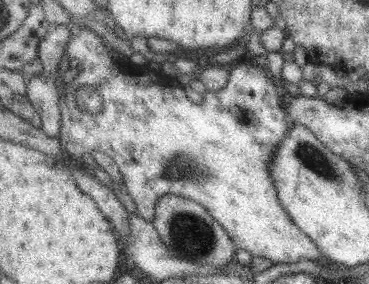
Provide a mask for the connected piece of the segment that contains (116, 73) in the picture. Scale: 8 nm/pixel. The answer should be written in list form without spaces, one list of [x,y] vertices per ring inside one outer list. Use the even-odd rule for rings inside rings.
[[[86,28],[77,30],[76,36],[69,43],[66,65],[76,64],[82,67],[77,78],[65,86],[67,94],[61,101],[63,111],[61,141],[69,153],[77,159],[93,155],[97,151],[110,156],[121,169],[125,185],[139,207],[139,215],[148,221],[156,221],[158,201],[167,194],[176,193],[207,207],[207,210],[211,211],[211,214],[230,232],[239,249],[247,249],[254,256],[265,257],[274,264],[297,263],[304,259],[318,262],[324,257],[314,240],[295,225],[283,205],[279,204],[278,192],[275,191],[271,179],[270,161],[275,155],[275,149],[289,135],[289,123],[287,113],[283,113],[279,101],[277,85],[265,67],[257,67],[248,60],[233,65],[230,83],[223,90],[210,91],[204,103],[199,105],[187,97],[186,87],[182,86],[179,77],[168,73],[167,67],[159,63],[155,64],[155,69],[146,66],[144,70],[139,70],[131,63],[113,58],[109,49],[117,51],[117,48],[112,47],[107,41],[105,36]],[[85,86],[101,91],[105,99],[105,108],[101,114],[89,114],[81,110],[77,93]],[[183,159],[199,165],[199,173],[185,179],[173,179],[171,167],[179,165]]]

